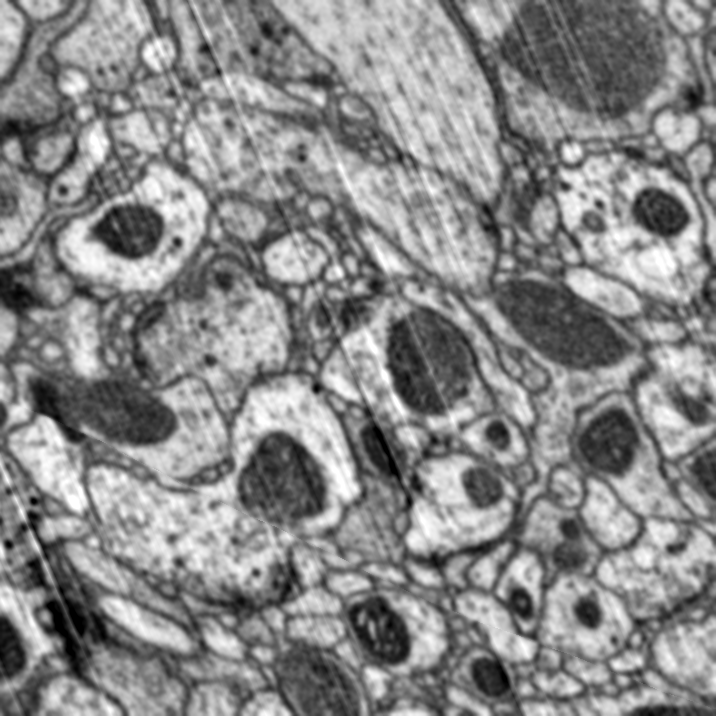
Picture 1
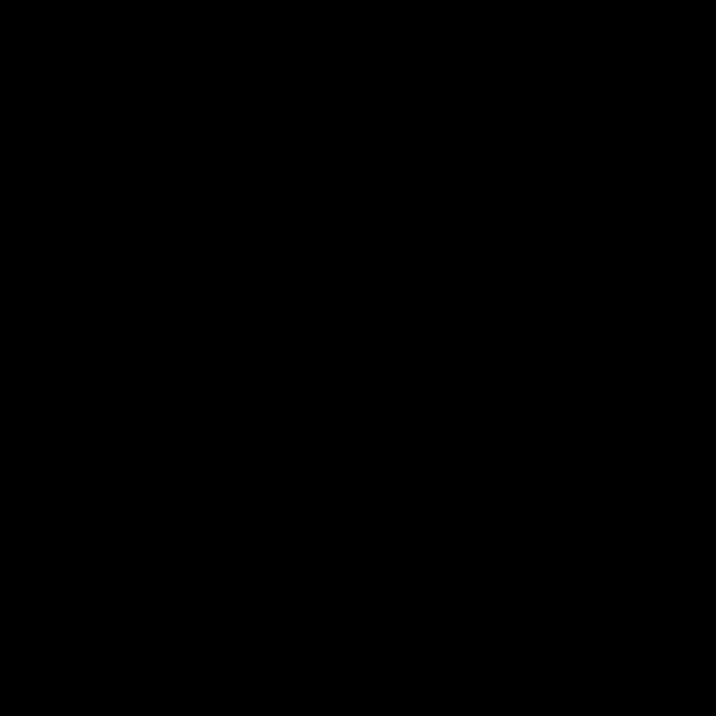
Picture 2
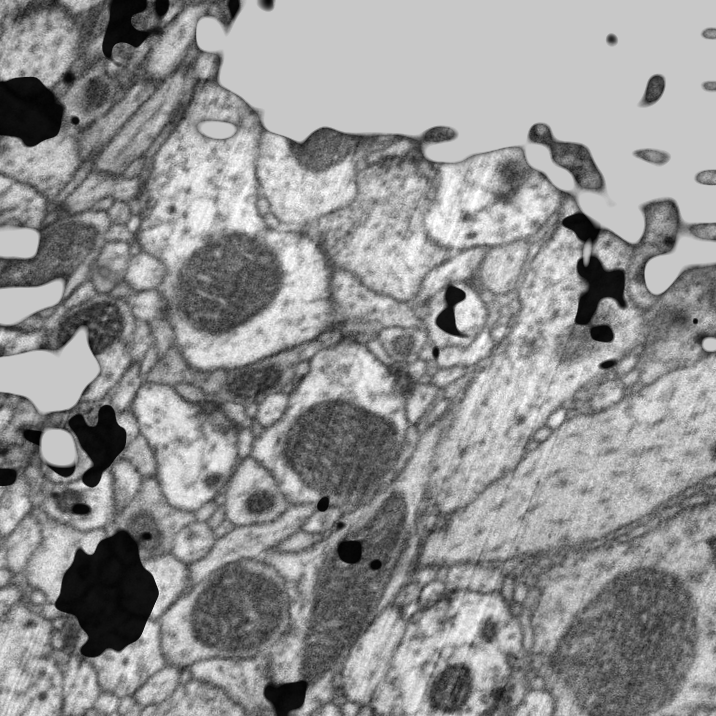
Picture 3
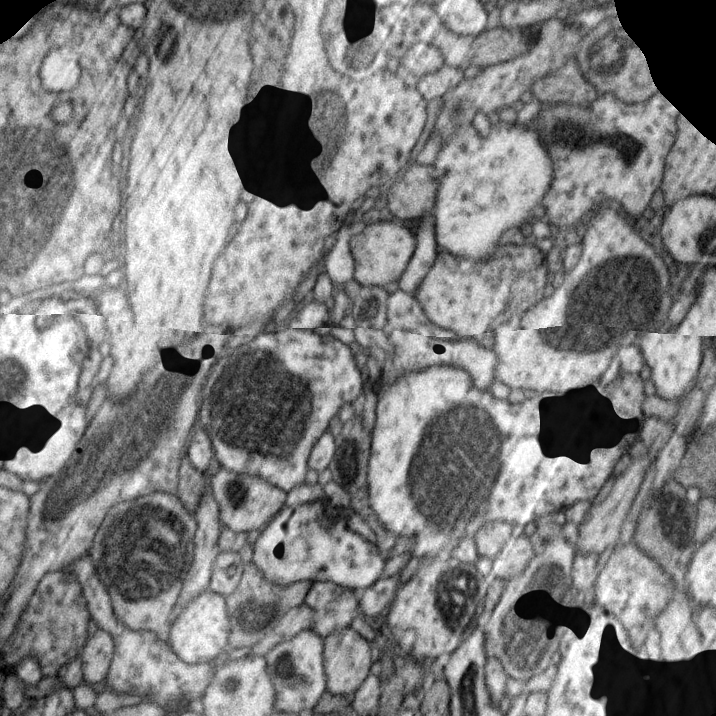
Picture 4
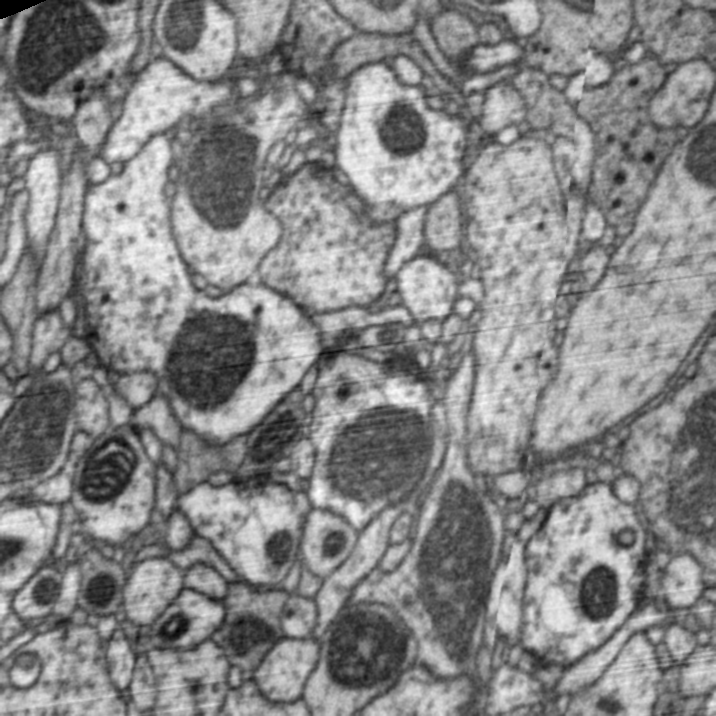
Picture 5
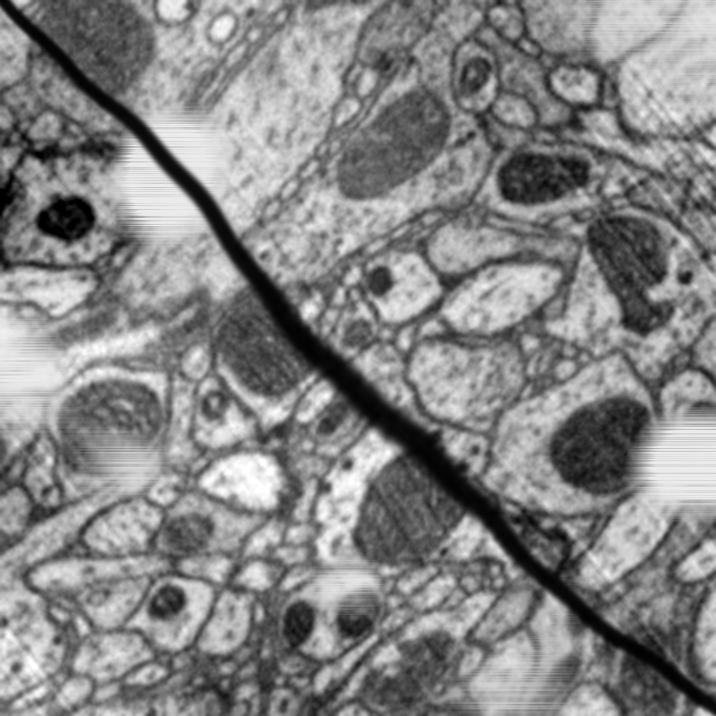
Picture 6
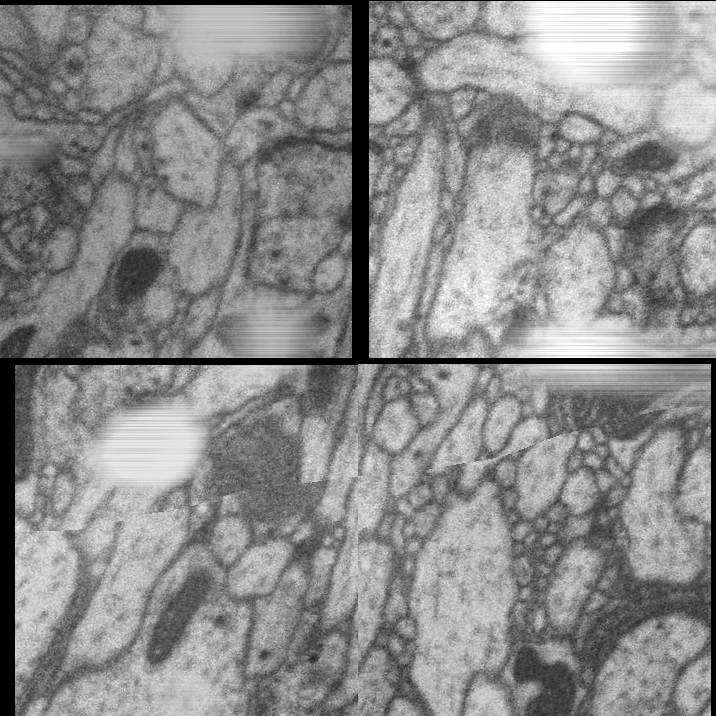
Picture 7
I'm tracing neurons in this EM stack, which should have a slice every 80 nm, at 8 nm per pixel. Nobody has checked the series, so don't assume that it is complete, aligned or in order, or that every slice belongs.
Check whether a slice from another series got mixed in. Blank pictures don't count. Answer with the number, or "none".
7

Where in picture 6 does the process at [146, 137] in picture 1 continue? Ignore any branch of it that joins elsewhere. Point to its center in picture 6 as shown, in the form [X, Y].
[512, 110]

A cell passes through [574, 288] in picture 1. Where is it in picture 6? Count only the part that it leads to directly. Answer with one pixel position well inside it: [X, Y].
[56, 292]

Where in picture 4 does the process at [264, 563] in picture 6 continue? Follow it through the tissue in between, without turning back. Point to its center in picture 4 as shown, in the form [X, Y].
[373, 600]

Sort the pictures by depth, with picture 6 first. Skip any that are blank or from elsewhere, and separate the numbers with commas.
6, 4, 3, 5, 1

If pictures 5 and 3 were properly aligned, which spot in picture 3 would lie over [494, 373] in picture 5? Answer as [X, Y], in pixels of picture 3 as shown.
[479, 425]

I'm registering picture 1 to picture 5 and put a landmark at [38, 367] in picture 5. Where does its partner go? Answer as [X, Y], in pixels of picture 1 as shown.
[258, 662]

